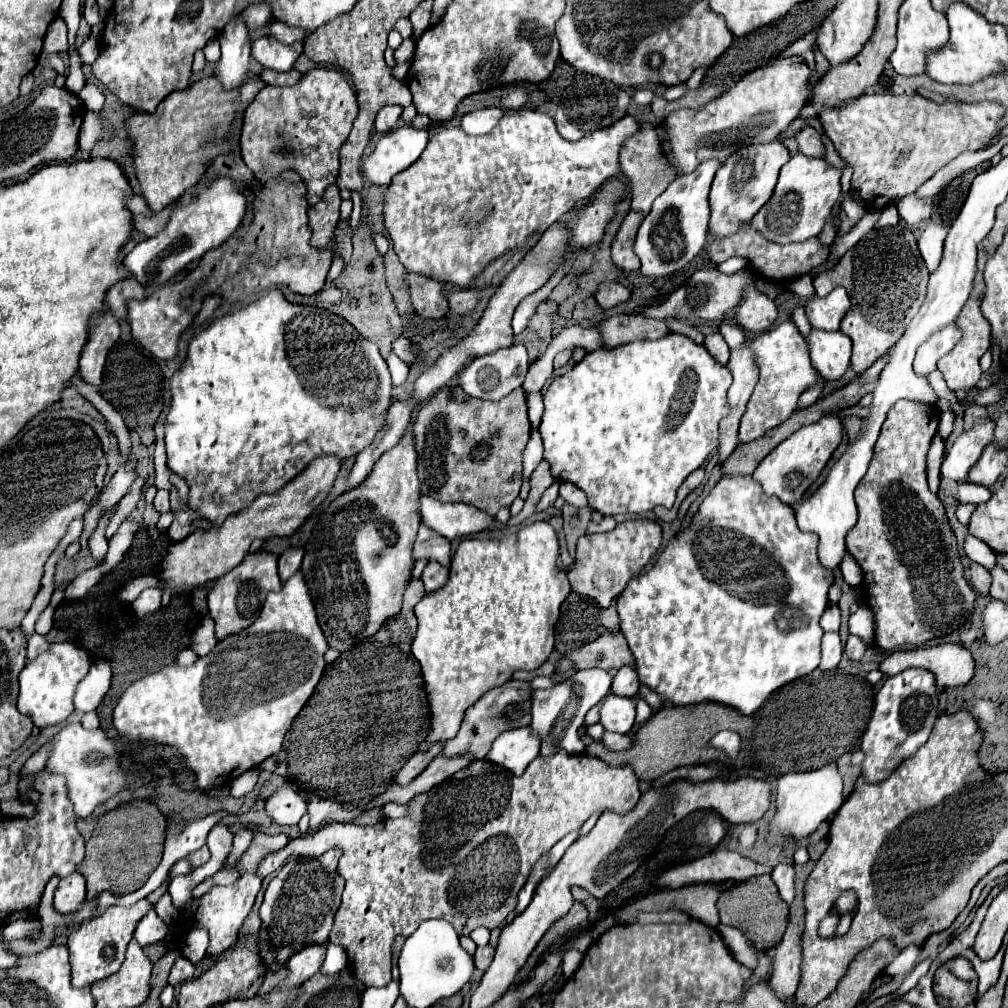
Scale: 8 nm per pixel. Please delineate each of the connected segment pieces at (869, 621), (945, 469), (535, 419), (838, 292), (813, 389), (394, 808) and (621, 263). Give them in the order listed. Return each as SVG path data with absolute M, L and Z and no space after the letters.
M858 606L858 610L850 616L850 634L860 636L864 642L874 640L874 616L868 606Z
M992 418L978 420L972 430L958 436L954 446L946 454L942 462L942 476L956 484L964 484L970 468L978 462L982 450L992 440L994 440L994 420Z
M540 392L530 394L530 396L528 396L528 418L530 418L530 424L532 424L534 430L540 426L540 416L542 416L542 412L544 412L542 394L540 394Z
M842 286L834 288L826 298L812 298L806 302L806 316L812 324L812 328L818 330L838 330L840 328L840 320L844 318L844 314L850 308L850 300L848 294Z
M818 374L818 382L816 382L814 386L810 386L810 388L800 396L800 404L798 404L798 408L812 406L812 404L820 398L820 394L822 394L822 386L824 386L824 380L822 380L822 376Z
M390 802L390 804L386 804L382 810L384 810L384 816L386 816L386 818L402 818L402 816L406 816L406 812L408 812L408 804Z
M630 210L628 216L624 218L624 222L622 222L614 242L612 242L612 262L624 274L626 272L634 272L634 270L640 268L640 260L638 260L638 256L632 250L634 240L636 240L636 232L638 232L638 226L640 226L640 220L642 220L640 212Z

